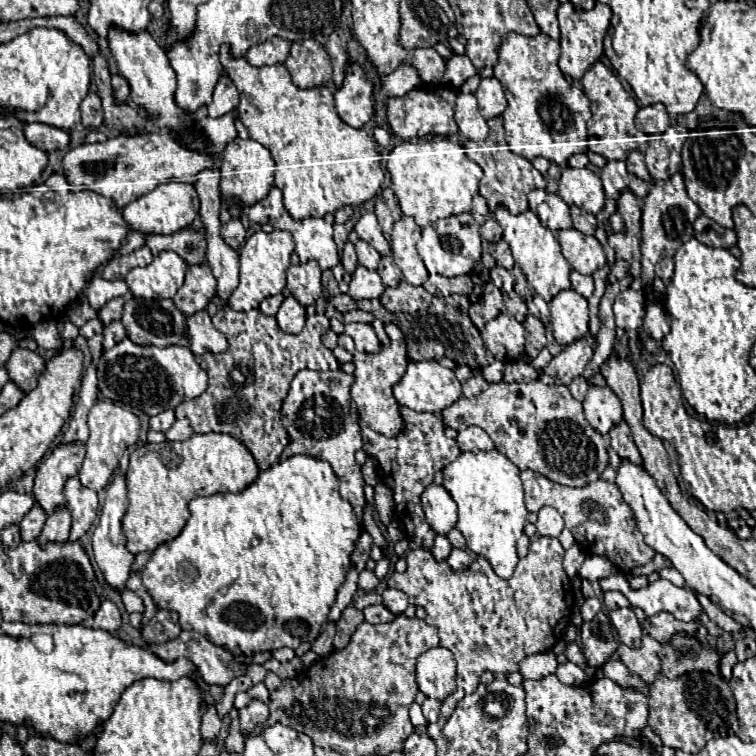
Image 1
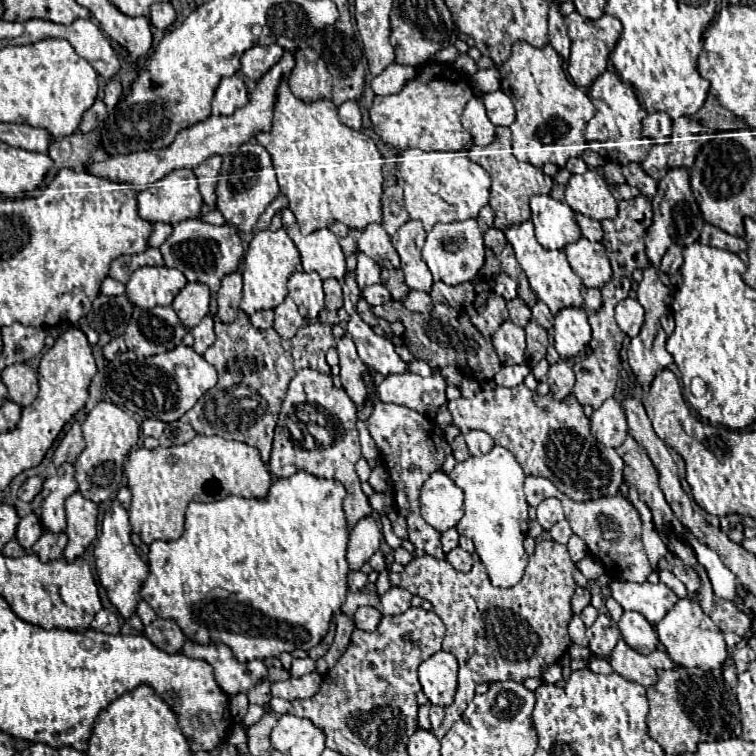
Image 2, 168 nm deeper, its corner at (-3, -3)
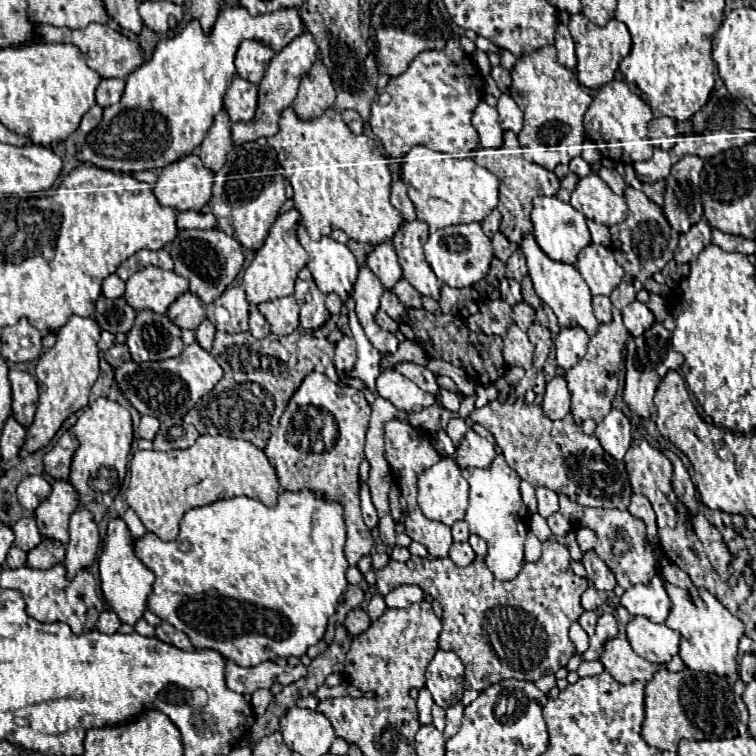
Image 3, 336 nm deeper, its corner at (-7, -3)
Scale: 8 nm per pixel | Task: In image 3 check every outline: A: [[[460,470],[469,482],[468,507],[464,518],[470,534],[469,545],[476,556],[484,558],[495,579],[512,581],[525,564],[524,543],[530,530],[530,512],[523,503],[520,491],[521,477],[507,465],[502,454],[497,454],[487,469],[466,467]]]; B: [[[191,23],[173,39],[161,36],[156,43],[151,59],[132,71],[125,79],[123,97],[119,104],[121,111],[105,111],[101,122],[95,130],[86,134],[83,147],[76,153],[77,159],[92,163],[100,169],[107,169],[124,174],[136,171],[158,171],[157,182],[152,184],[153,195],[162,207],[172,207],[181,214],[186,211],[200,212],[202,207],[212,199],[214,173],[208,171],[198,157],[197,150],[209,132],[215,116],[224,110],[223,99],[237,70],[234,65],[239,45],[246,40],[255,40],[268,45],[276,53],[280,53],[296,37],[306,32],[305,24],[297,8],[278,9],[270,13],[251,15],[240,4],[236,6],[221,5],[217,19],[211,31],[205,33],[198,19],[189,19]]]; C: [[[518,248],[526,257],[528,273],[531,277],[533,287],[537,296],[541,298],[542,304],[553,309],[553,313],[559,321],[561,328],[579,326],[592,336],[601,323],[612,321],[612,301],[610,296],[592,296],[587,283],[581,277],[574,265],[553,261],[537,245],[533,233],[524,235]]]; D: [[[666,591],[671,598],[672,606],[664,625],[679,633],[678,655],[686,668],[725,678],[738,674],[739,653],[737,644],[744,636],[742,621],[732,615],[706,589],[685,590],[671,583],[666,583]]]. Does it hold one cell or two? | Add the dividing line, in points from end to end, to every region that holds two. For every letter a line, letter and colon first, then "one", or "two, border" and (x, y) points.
A: two, border (470, 534), (477, 534), (486, 543), (485, 557)
B: two, border (196, 153), (185, 154), (181, 158), (163, 166), (158, 171)
C: two, border (592, 296), (592, 312), (600, 323)
D: one

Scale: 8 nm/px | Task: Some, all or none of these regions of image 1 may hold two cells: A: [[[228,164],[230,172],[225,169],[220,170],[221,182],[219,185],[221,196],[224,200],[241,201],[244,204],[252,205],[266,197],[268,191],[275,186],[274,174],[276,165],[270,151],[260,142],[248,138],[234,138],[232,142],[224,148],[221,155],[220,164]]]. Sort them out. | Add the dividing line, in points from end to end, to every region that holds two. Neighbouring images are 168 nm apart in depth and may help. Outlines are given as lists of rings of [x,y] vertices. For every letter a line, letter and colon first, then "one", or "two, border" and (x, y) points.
A: one

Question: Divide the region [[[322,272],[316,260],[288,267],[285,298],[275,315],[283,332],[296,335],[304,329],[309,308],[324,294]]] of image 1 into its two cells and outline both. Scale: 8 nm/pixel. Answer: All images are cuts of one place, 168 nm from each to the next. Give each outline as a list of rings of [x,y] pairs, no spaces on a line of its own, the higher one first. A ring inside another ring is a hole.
[[[308,260],[297,266],[290,265],[286,272],[286,292],[292,294],[300,304],[312,307],[316,299],[324,294],[322,272],[316,260]]]
[[[289,292],[284,293],[285,298],[275,318],[283,332],[296,335],[304,329],[309,308],[300,304]]]

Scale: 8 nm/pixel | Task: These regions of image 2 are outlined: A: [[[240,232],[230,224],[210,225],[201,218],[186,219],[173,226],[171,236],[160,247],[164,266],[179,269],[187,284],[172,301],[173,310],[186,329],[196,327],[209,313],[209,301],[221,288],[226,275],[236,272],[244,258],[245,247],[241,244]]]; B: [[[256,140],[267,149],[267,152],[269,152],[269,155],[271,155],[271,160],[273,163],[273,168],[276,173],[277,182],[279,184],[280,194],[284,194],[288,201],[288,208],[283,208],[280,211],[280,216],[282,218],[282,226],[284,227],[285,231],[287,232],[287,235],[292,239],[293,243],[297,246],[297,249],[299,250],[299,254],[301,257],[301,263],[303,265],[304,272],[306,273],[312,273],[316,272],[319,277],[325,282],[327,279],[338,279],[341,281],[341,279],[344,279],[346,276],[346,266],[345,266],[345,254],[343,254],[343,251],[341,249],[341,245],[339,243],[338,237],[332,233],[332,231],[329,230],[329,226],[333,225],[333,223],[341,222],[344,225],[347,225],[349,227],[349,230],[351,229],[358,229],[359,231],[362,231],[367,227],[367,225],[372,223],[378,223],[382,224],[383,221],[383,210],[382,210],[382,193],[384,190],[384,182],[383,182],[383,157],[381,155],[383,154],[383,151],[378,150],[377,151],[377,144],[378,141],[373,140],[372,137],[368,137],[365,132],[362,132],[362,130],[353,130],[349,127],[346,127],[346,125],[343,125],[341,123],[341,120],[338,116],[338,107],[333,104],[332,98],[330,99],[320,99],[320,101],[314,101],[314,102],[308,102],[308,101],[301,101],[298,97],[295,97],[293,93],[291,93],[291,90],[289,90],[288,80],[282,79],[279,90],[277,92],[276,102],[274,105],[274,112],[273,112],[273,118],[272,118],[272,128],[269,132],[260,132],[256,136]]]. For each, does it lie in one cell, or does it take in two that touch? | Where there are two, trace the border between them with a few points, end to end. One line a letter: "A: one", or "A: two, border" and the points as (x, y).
A: two, border (187, 282), (202, 282), (207, 287), (211, 296)
B: two, border (288, 207), (294, 214), (298, 227), (303, 234), (309, 234), (318, 228), (327, 228)

